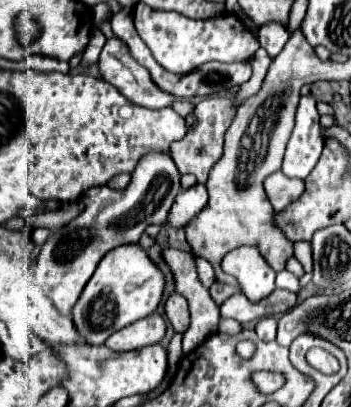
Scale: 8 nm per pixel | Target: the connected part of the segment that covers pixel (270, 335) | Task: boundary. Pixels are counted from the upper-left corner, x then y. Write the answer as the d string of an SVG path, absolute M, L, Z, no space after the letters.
M263 318L263 320L259 320L257 326L255 326L255 332L257 332L257 336L259 336L263 342L275 340L277 320L275 320L275 318Z

